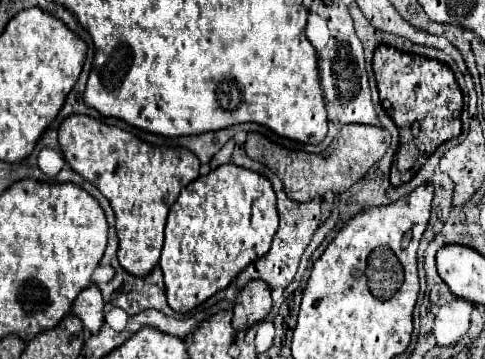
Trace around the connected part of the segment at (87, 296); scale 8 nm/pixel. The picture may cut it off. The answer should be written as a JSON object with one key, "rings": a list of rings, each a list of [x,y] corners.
{"rings":[[[89,284],[85,290],[79,292],[79,296],[73,302],[73,314],[81,318],[83,326],[97,334],[103,324],[103,298],[101,290],[95,284]]]}

